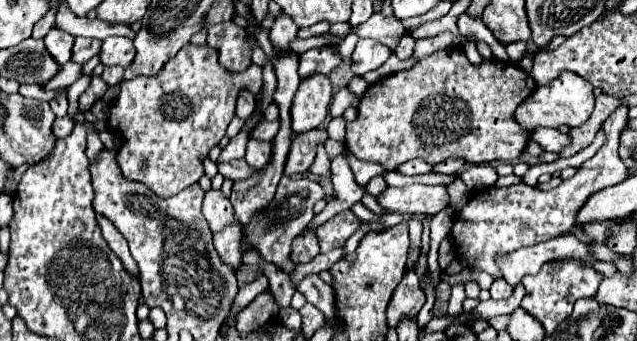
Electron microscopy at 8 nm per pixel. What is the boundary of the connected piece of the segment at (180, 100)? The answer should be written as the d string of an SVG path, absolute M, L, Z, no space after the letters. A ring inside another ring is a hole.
M187 45L175 57L171 57L159 75L147 79L141 75L139 79L121 81L119 97L109 107L109 129L121 137L121 147L117 151L117 163L129 181L139 181L147 185L159 197L171 197L183 191L185 187L197 183L203 173L203 159L207 153L225 137L227 125L235 115L235 101L243 87L253 89L253 93L261 87L261 67L251 65L245 73L229 73L217 63L217 51L203 45ZM147 161L147 169L141 165Z

